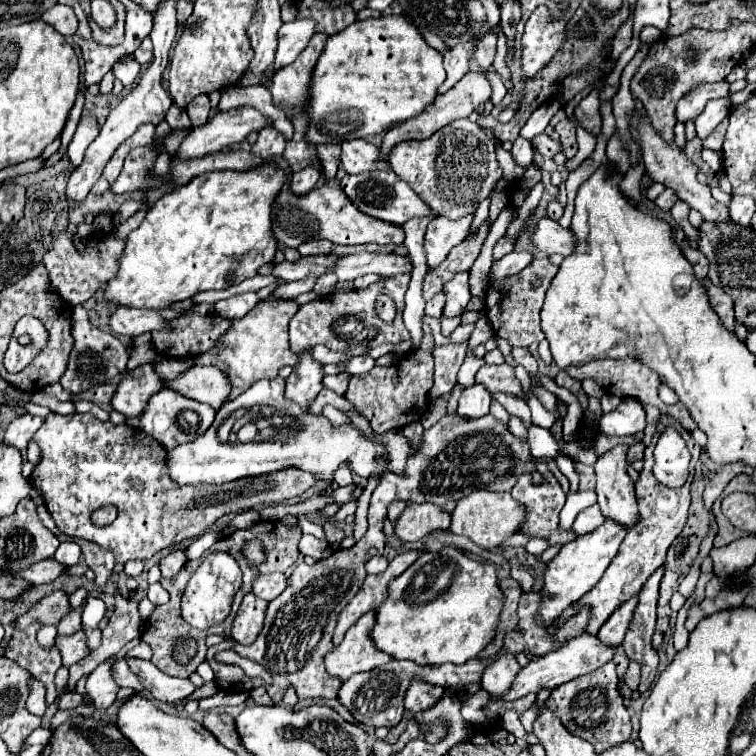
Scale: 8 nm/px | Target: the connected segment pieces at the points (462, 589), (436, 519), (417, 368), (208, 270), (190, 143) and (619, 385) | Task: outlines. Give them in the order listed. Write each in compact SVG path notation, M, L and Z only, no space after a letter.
M442 547L440 551L422 553L400 577L390 583L388 597L376 609L376 623L370 629L370 639L376 649L394 659L408 659L418 665L462 665L474 659L494 637L498 615L502 609L502 591L498 587L496 569L482 565L456 547Z
M408 503L404 513L394 523L394 535L408 543L418 541L434 529L448 529L450 515L442 511L442 507L434 503Z
M412 349L404 359L392 367L372 367L368 373L354 375L350 379L346 399L356 407L362 417L370 417L374 433L386 433L390 429L402 429L412 421L420 421L428 411L428 391L432 389L434 359L430 351Z
M260 165L244 173L204 173L194 177L188 185L166 193L150 207L140 227L126 237L126 247L118 261L118 273L106 283L104 299L118 307L168 309L172 303L190 299L198 291L226 289L256 275L260 265L270 263L276 253L276 239L270 233L270 207L284 181L286 175L282 169Z
M248 105L218 113L206 125L194 127L190 131L190 135L180 145L182 149L178 151L178 157L180 161L188 161L222 151L224 147L242 143L252 131L260 131L266 127L272 127L270 117L258 113L258 109Z
M638 357L590 361L590 363L582 365L582 367L570 367L570 369L568 369L568 375L574 377L574 379L578 379L578 381L584 381L584 379L590 377L590 379L594 379L594 381L596 381L596 383L598 383L606 393L610 393L610 395L630 395L630 397L642 401L644 405L650 403L650 405L658 407L662 413L672 415L672 417L674 417L676 421L680 421L682 427L686 427L688 431L698 429L698 427L694 425L694 419L690 417L688 409L686 409L682 403L676 403L676 405L670 405L670 407L668 407L668 405L664 405L664 403L660 401L660 397L658 397L658 387L660 387L664 381L662 381L662 379L658 377L658 373L654 373L650 367L642 365L642 361L638 361Z

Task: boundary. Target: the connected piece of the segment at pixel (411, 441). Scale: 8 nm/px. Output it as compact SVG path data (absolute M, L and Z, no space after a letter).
M408 425L406 427L406 431L404 431L404 437L406 437L406 441L408 441L408 445L410 445L410 449L414 447L414 449L418 449L420 447L420 443L422 443L422 433L424 433L424 427L422 425Z

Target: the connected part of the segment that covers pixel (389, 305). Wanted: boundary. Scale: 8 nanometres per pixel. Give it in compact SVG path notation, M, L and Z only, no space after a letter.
M381 294L376 303L376 312L378 313L380 319L384 319L386 323L390 323L390 321L392 321L395 317L396 307L392 299L384 294Z

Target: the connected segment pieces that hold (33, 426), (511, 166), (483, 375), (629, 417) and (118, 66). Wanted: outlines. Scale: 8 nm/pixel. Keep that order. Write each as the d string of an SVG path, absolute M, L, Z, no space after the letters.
M28 413L16 417L4 433L4 445L10 445L10 447L16 447L18 451L24 451L28 447L28 443L32 441L32 435L40 429L42 421L44 421L42 417L32 417Z
M498 143L498 151L496 153L498 153L498 163L500 163L502 171L504 171L504 179L506 181L520 181L522 175L524 175L524 169L514 163L512 155L508 151L504 151L500 143Z
M508 363L480 367L480 371L476 373L476 383L482 383L490 393L502 391L502 393L514 395L514 397L518 397L522 401L528 401L526 393L522 391L520 381L514 375L514 367L510 367Z
M630 397L622 399L620 407L602 415L600 429L606 435L636 435L646 429L646 413L642 405Z
M124 55L120 57L114 65L112 65L112 73L118 81L122 81L122 85L132 85L136 79L138 79L138 73L140 73L140 65L138 61L134 61L132 57Z

